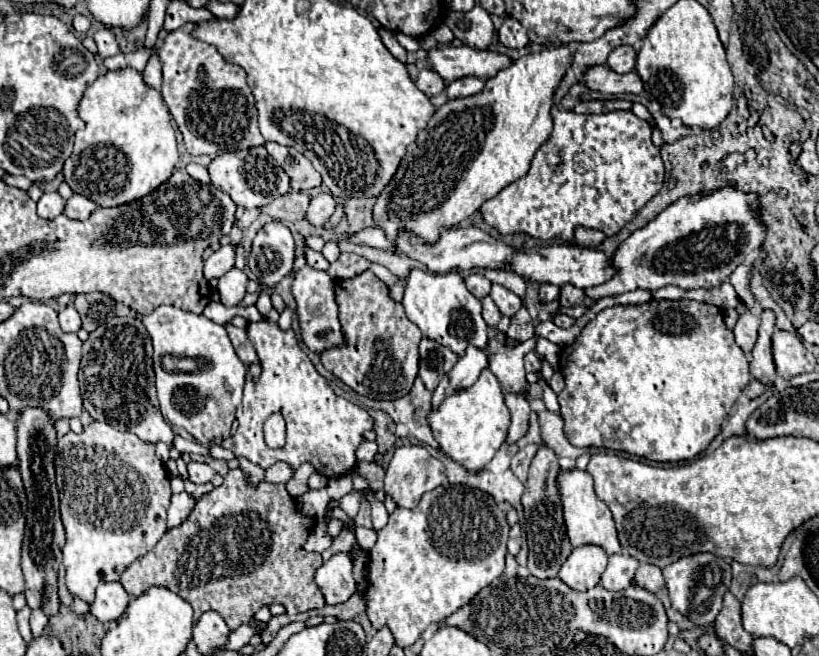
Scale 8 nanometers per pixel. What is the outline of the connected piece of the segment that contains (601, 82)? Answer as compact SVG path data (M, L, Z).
M605 65L589 69L587 77L585 77L585 85L589 89L593 89L593 91L613 93L613 95L619 95L619 93L635 93L635 95L639 95L643 91L643 81L635 71L619 75L619 73L611 71Z

